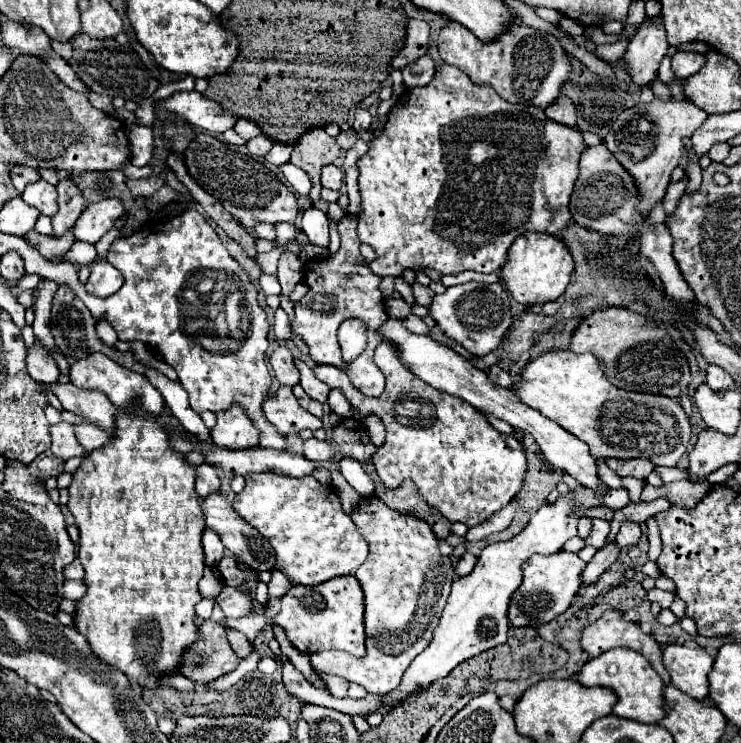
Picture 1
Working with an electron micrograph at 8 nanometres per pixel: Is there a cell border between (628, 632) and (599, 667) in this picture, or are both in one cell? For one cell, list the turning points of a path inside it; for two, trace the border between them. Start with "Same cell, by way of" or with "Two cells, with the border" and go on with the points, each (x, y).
Two cells, with the border (587, 659), (599, 657), (599, 655), (611, 649), (632, 649), (649, 661), (651, 667), (659, 674), (664, 686)

